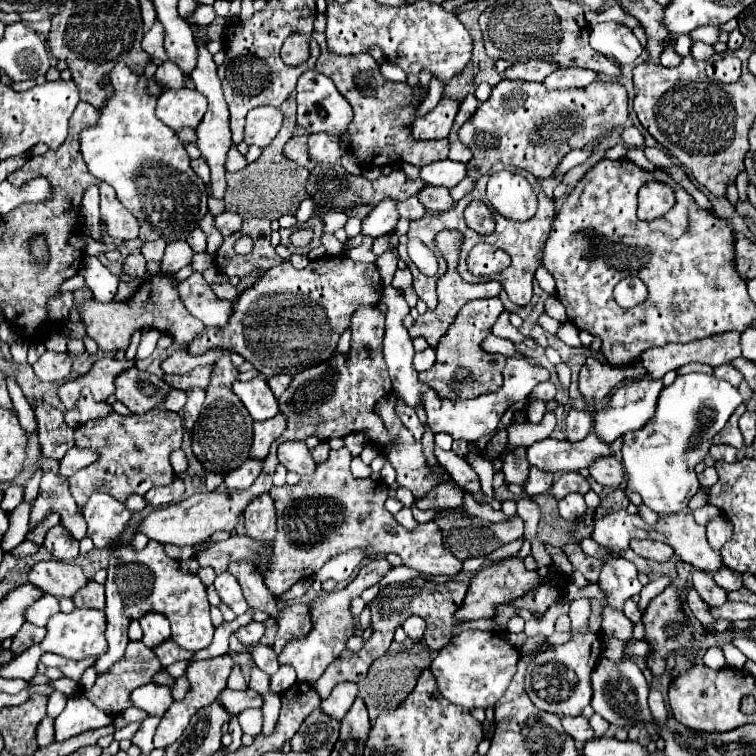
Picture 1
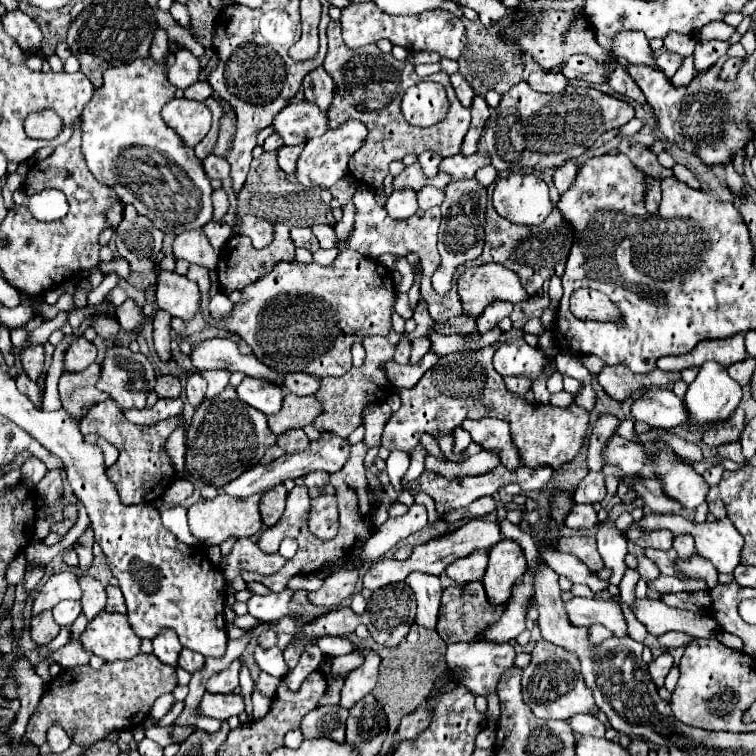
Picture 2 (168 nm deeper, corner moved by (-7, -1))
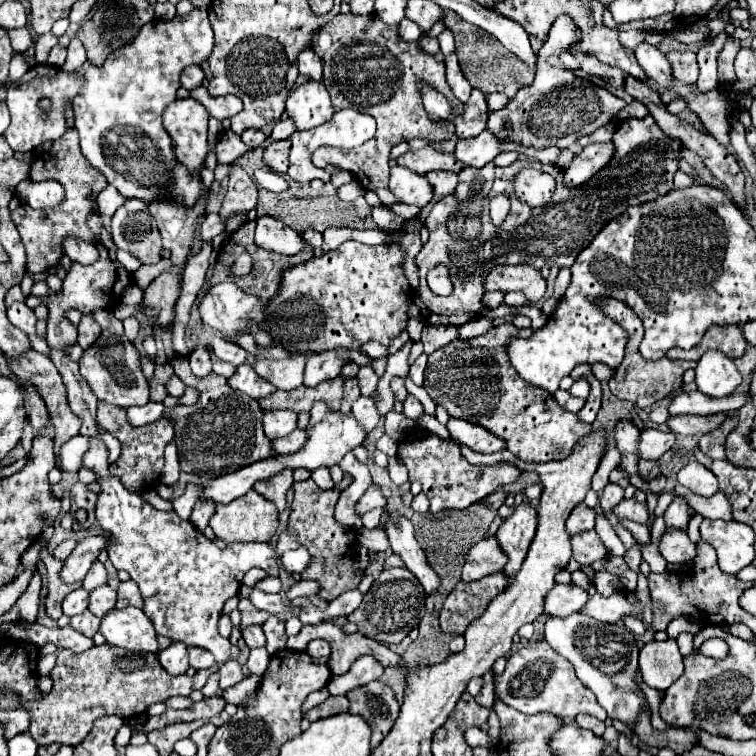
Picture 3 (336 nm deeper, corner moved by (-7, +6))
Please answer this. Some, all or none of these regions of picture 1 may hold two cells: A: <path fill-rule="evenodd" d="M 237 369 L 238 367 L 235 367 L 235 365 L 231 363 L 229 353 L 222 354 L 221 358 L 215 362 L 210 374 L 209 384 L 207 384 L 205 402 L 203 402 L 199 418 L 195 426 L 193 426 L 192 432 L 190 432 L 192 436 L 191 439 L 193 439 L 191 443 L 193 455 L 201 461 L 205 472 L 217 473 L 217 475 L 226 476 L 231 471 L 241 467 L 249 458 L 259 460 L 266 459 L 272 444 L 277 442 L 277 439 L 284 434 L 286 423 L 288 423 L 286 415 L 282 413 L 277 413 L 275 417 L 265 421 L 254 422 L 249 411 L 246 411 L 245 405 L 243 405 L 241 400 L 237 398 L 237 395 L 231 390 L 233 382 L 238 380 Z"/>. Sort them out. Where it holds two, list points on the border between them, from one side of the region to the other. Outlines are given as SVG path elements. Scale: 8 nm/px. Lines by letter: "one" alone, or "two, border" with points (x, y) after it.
A: two, border (254, 422), (252, 443), (249, 448), (250, 457)

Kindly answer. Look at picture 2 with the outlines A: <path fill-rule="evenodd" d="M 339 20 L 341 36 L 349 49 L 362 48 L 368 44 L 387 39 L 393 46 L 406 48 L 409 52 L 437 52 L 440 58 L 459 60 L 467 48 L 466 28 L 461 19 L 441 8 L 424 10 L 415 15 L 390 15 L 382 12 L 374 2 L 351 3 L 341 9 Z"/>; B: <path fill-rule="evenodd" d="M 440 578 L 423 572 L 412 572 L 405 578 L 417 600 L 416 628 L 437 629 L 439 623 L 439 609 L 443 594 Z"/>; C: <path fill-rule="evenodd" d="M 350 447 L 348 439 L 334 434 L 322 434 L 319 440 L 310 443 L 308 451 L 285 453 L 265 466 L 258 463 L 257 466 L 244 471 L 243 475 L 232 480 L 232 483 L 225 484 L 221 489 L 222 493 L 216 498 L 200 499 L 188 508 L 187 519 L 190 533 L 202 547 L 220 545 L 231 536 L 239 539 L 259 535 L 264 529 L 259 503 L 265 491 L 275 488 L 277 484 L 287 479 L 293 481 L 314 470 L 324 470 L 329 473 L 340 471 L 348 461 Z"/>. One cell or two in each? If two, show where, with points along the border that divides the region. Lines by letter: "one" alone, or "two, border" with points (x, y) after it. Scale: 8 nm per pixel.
A: one
B: one
C: two, border (222, 492), (235, 498), (246, 498), (256, 492), (262, 493)

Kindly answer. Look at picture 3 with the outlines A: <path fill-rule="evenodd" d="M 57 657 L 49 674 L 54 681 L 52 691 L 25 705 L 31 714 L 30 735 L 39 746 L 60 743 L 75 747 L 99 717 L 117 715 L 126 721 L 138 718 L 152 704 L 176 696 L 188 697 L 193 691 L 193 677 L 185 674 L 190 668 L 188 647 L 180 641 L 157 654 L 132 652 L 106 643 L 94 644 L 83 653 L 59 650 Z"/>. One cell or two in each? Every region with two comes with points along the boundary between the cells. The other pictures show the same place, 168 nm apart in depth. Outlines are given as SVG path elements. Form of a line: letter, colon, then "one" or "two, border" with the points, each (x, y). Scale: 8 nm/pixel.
A: two, border (157, 654), (157, 661), (169, 675), (184, 674)

